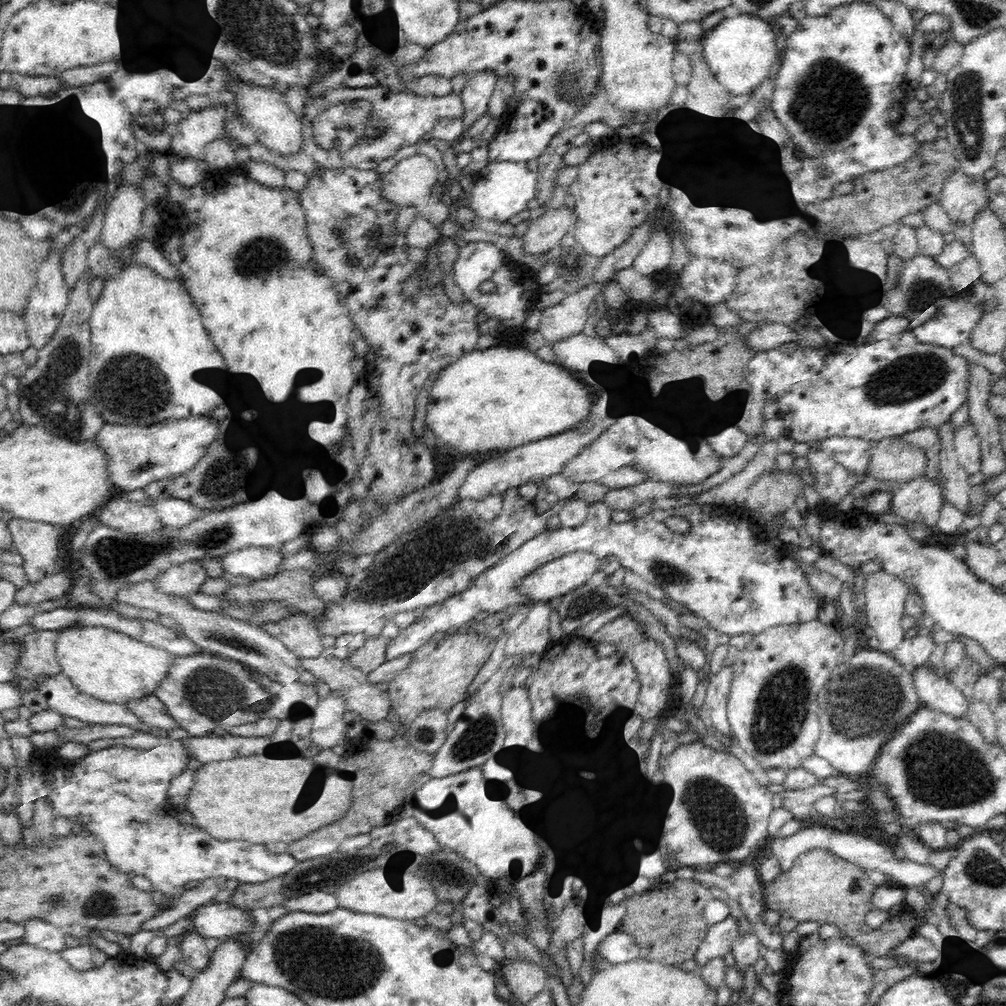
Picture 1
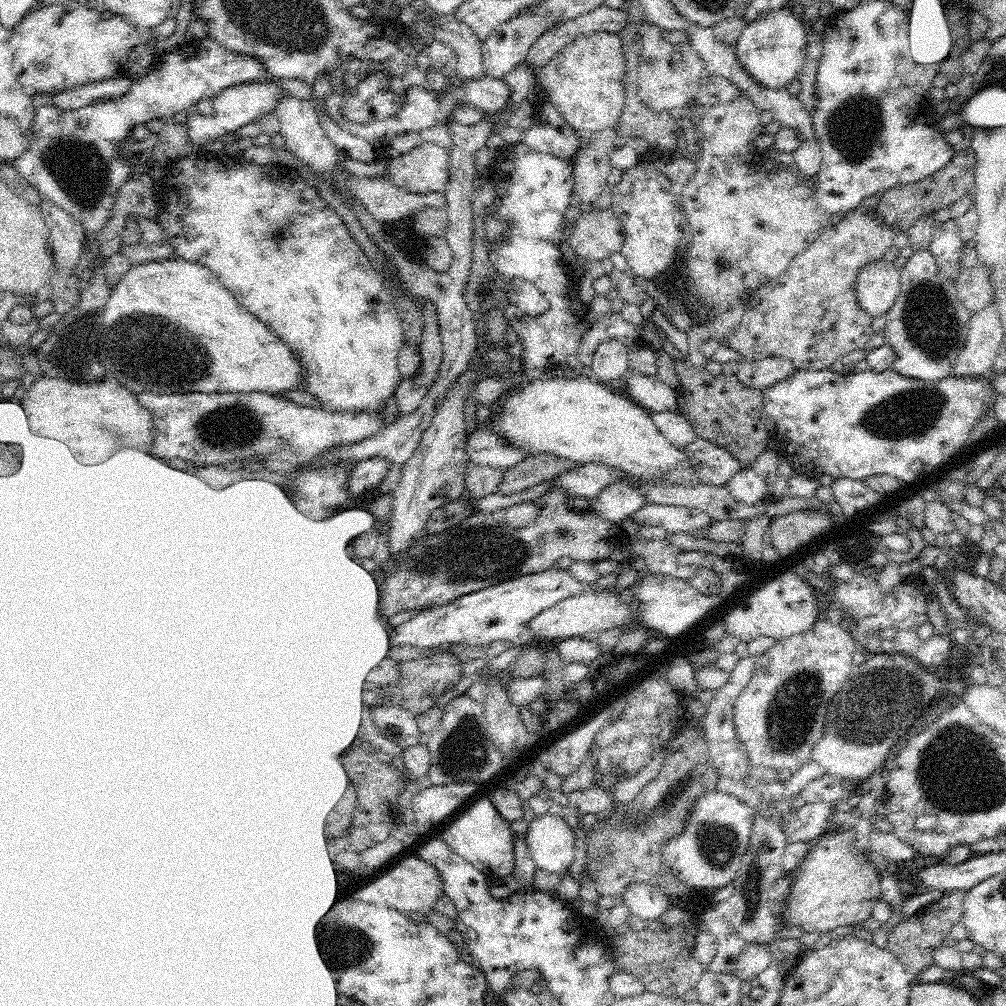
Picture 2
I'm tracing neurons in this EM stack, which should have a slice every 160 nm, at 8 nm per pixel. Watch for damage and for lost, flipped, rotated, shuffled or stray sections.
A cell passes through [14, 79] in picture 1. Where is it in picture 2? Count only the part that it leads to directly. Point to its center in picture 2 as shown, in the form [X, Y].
[68, 100]

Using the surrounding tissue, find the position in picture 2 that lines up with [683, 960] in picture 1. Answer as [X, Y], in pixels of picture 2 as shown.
[676, 994]

